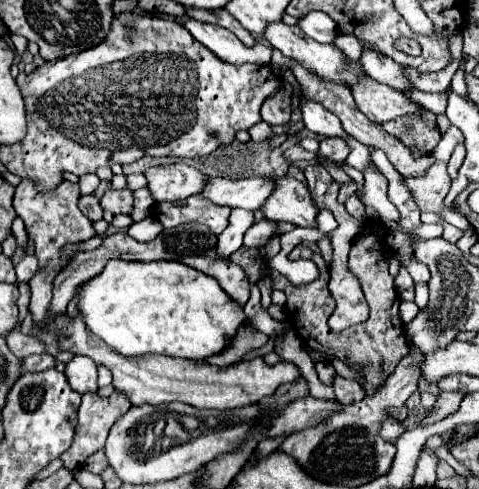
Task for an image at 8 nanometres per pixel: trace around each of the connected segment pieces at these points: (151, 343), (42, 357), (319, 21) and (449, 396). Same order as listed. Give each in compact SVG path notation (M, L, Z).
M110 260L106 268L90 278L86 284L80 284L78 290L78 312L84 318L84 324L92 334L104 340L110 348L124 356L138 354L166 354L176 358L200 360L212 354L218 354L226 342L232 338L236 328L246 322L246 316L240 306L236 306L220 284L182 262L126 262Z
M34 354L34 356L28 356L22 364L28 372L40 372L40 370L46 370L46 368L54 368L56 366L56 358L50 356L50 354Z
M308 12L306 16L302 16L298 20L298 26L316 42L324 42L324 44L332 44L336 38L336 24L330 16L326 16L326 12Z
M440 392L440 400L434 404L434 408L424 416L424 420L420 422L420 426L428 426L428 424L434 424L436 420L442 420L446 418L448 414L456 412L460 402L462 402L462 394L460 392Z

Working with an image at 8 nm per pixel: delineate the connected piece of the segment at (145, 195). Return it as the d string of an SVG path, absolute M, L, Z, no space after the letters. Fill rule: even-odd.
M138 188L138 190L134 190L134 210L132 210L130 216L134 218L134 222L140 222L140 220L144 220L146 216L152 214L154 206L156 206L156 202L154 202L150 190Z

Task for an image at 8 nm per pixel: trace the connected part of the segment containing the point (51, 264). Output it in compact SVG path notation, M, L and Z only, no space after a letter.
M64 180L64 184L58 184L58 188L54 188L54 192L34 192L34 184L20 182L16 188L16 194L14 194L14 210L24 220L28 236L36 240L36 256L40 260L40 270L28 282L30 290L32 290L30 312L34 316L34 322L38 322L38 324L46 318L46 312L50 306L52 280L56 278L60 268L64 268L68 264L68 262L60 260L60 248L64 244L82 242L82 240L96 236L92 222L78 208L78 198L80 198L78 184L68 182L68 180Z

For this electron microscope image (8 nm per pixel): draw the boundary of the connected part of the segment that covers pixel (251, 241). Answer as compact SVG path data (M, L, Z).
M260 220L256 222L244 236L244 246L248 248L262 248L276 232L276 224L274 222L268 222L268 220Z

